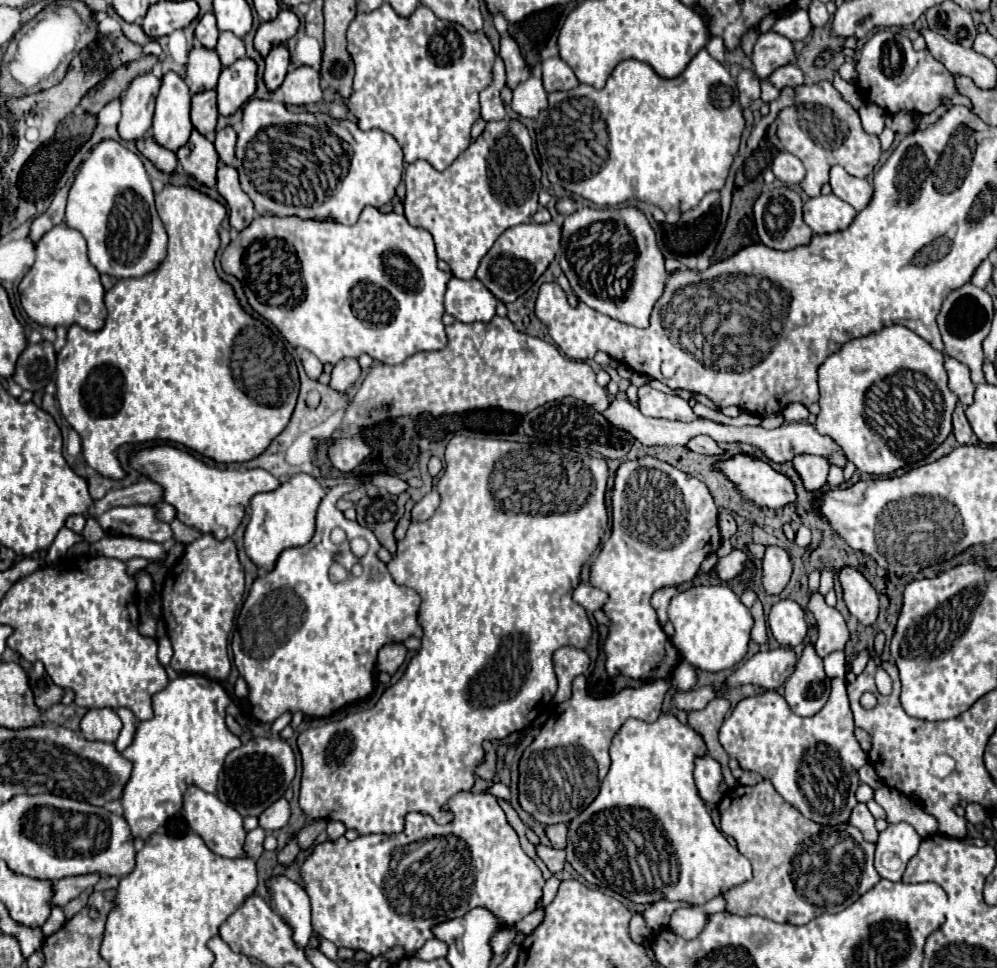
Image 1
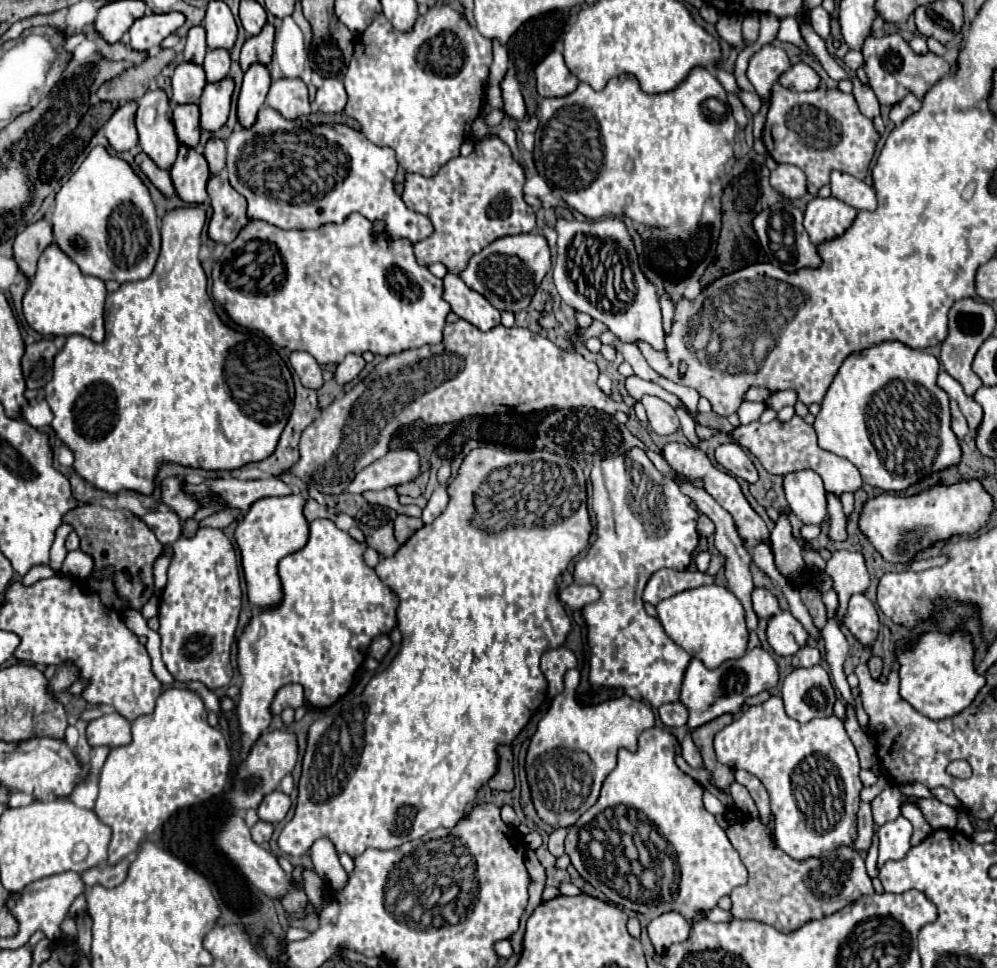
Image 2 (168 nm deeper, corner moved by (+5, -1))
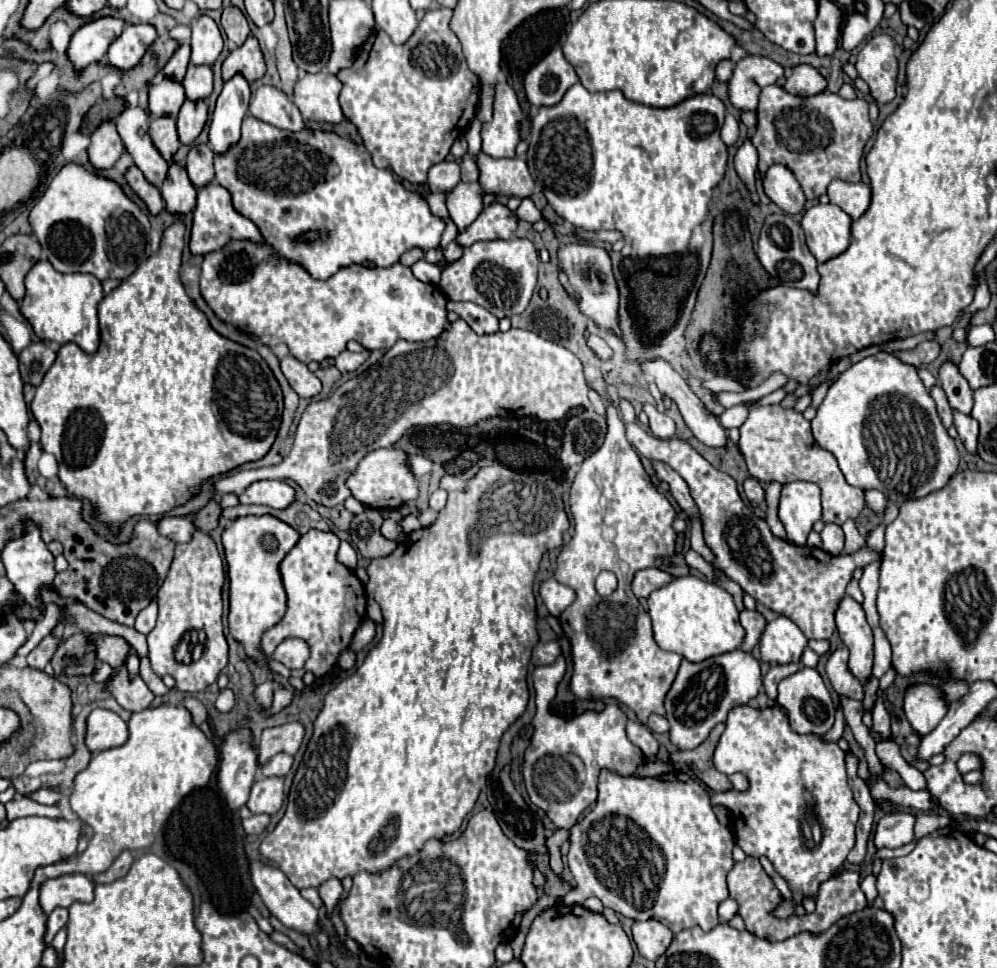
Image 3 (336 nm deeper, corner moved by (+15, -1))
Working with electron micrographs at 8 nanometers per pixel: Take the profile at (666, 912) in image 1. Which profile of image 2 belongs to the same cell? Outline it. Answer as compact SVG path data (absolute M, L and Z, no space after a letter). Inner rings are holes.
M719 907L711 909L711 913L699 913L699 917L695 917L695 921L699 919L707 919L707 921L731 921L733 915L729 911L721 911Z

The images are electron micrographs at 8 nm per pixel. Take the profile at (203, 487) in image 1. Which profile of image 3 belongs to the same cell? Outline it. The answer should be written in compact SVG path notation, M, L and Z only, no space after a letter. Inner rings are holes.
M257 481L239 495L243 505L265 505L271 509L287 509L293 499L295 489L285 481Z

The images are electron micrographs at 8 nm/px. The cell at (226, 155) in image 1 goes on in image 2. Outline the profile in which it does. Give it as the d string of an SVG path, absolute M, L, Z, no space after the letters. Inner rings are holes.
M211 137L205 145L205 159L209 163L209 169L213 175L219 175L225 171L225 141L217 139L217 137Z

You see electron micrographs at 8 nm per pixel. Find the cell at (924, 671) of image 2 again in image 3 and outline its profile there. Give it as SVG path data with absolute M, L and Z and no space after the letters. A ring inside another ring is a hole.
M915 685L905 695L903 711L905 711L911 727L917 731L917 735L925 737L945 717L947 707L945 707L945 703L941 699L941 691L937 687Z

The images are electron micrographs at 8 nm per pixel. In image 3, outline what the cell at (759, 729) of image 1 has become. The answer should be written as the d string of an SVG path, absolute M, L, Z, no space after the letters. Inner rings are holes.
M741 705L729 711L725 731L713 755L713 765L721 773L743 773L749 779L747 791L716 793L711 796L711 803L713 806L719 803L729 807L732 813L730 825L735 825L735 841L745 851L745 855L767 857L775 871L787 881L793 893L793 901L783 899L773 915L781 919L791 917L795 913L795 905L799 905L805 897L815 899L819 885L835 875L835 871L843 865L849 849L853 849L855 845L859 805L855 803L853 793L847 785L845 753L839 749L837 743L823 743L817 735L795 733L777 705L765 709Z

